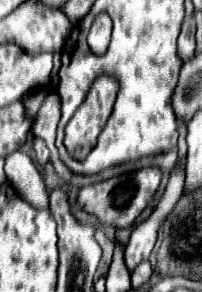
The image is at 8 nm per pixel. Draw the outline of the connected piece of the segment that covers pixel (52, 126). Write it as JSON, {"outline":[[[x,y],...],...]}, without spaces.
{"outline":[[[49,93],[45,97],[41,109],[37,111],[37,117],[35,117],[35,123],[33,123],[33,135],[41,137],[47,143],[51,153],[53,153],[53,149],[57,151],[57,147],[55,147],[55,131],[57,131],[59,117],[61,117],[59,97],[57,97],[57,93]]]}

